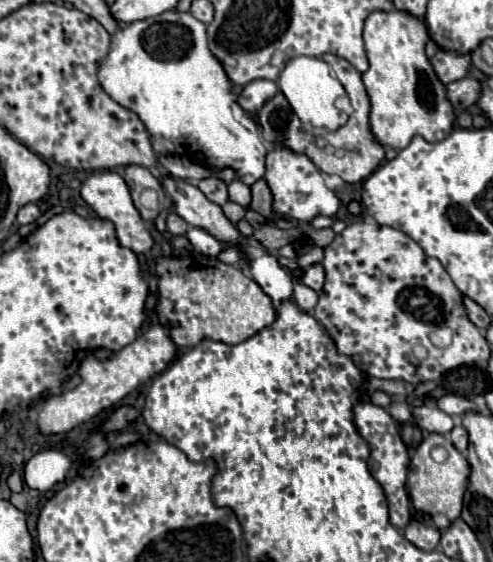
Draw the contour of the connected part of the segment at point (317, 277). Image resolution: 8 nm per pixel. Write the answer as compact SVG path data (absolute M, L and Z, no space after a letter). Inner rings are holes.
M315 263L315 265L303 269L301 283L307 285L307 287L311 287L317 293L323 289L323 279L325 279L325 275L323 275L323 265L321 263Z

